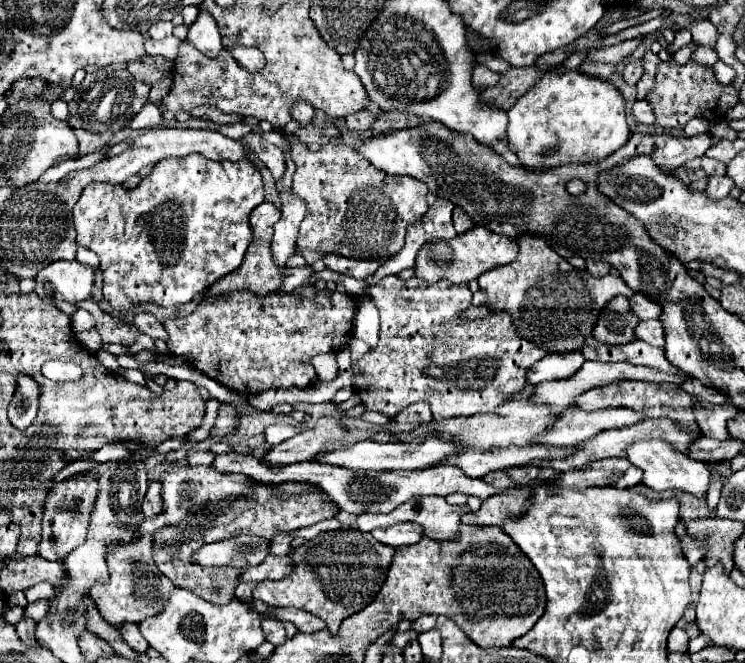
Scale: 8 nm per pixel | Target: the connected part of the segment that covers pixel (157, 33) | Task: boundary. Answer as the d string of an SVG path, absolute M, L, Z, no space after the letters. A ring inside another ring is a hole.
M157 22L149 28L149 36L155 40L163 40L165 36L169 36L173 32L173 24L171 22Z

